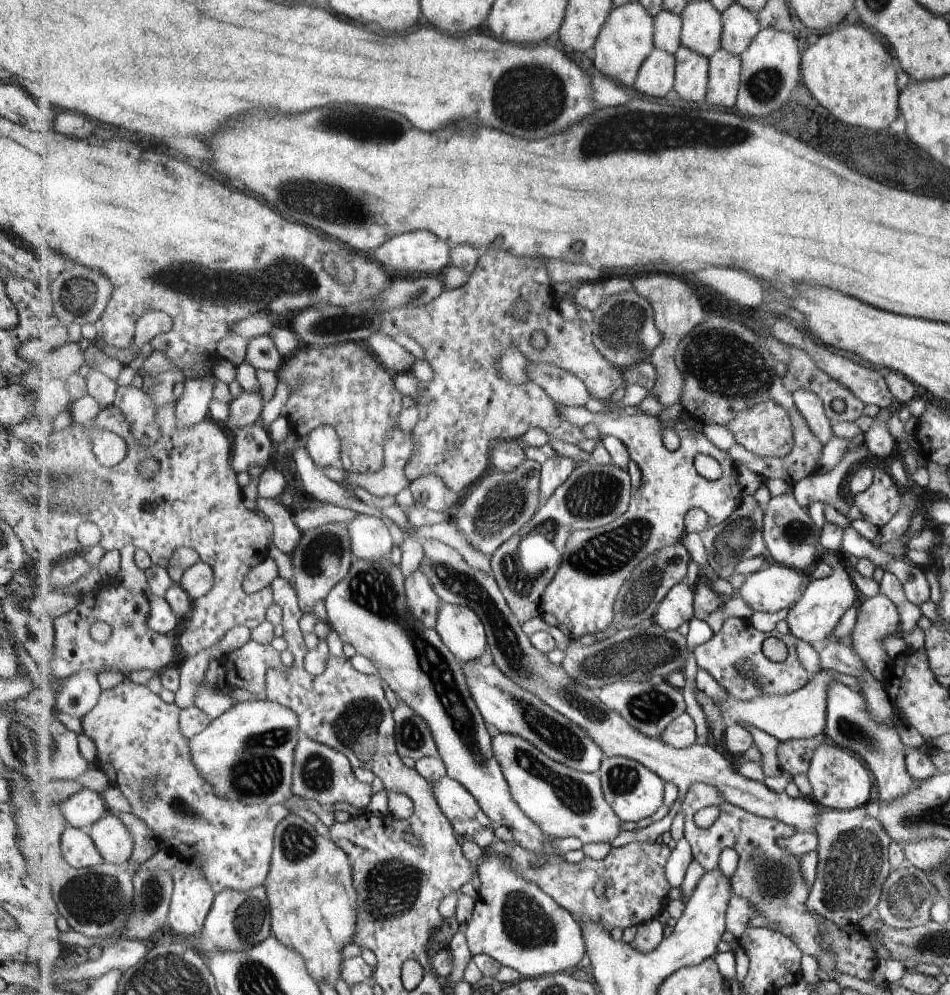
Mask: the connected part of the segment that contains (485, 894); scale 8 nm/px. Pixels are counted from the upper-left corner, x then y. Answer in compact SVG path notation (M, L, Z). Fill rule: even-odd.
M489 847L484 849L484 854L484 860L478 867L480 887L477 890L472 922L469 922L465 931L461 933L467 938L471 953L487 954L501 962L502 966L515 968L524 979L549 974L574 973L576 966L581 964L581 960L587 954L581 923L535 882L529 882L521 874L517 874L509 860L497 854L489 858Z

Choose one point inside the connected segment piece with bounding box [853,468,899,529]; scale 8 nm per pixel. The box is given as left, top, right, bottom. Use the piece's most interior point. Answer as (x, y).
(880, 501)

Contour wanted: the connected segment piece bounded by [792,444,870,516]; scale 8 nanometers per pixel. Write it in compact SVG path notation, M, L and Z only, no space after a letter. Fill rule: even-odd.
M866 444L855 452L847 451L839 466L829 474L805 476L803 480L799 480L797 484L792 485L797 504L806 508L809 502L820 501L833 506L835 510L846 516L849 510L851 510L851 506L839 497L841 492L837 490L839 490L839 486L843 486L845 478L852 474L851 470L855 466L859 466L859 462L867 454L870 454L870 450Z

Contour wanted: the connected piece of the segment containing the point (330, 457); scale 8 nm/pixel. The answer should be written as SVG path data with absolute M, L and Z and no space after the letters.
M322 425L315 428L306 440L306 450L317 467L334 467L342 461L341 438L333 426Z

